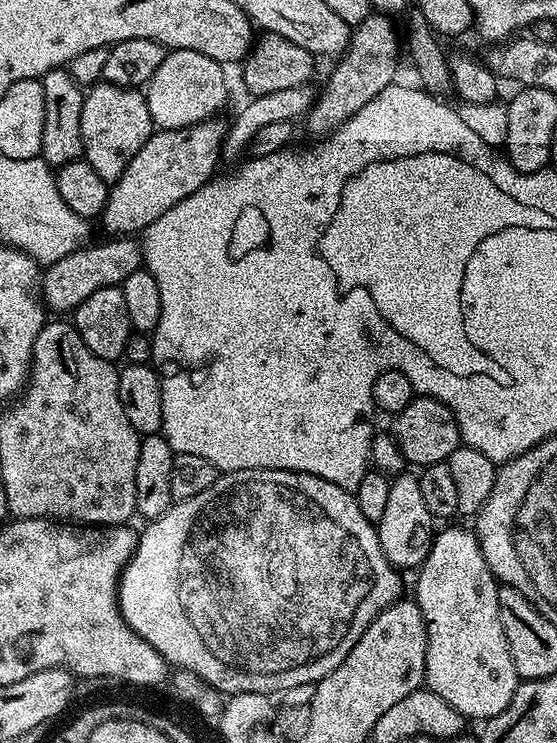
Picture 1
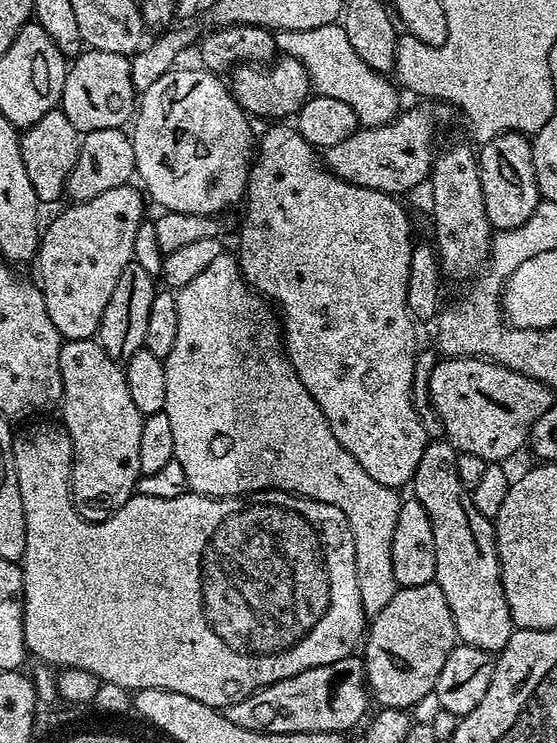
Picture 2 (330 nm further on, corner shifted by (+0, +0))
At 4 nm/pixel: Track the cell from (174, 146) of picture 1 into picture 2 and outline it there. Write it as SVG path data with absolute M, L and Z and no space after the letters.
M131 183L114 186L114 190L102 190L98 198L69 203L69 208L58 213L49 224L47 221L43 229L38 253L38 283L41 292L44 293L46 314L50 314L54 330L58 330L58 334L64 340L91 340L99 333L102 310L106 310L110 294L114 294L118 274L122 274L122 270L126 270L126 266L133 263L134 234L138 234L138 226L145 223L146 216L145 197L139 187L132 187Z

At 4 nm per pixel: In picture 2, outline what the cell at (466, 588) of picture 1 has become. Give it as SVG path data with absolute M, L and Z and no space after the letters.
M429 439L422 462L418 462L418 470L412 475L410 491L430 514L436 551L434 583L446 594L459 643L498 654L510 642L514 625L500 577L496 530L489 517L478 514L471 491L458 478L457 455L447 439Z

